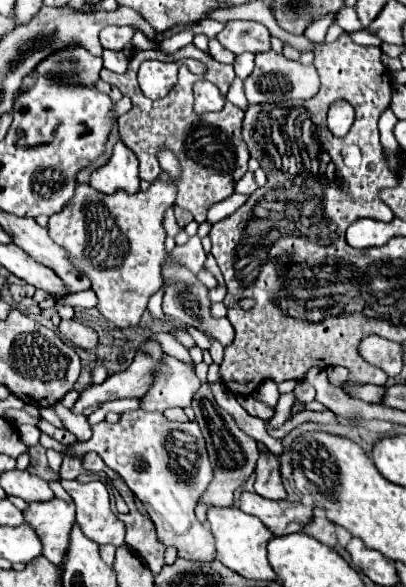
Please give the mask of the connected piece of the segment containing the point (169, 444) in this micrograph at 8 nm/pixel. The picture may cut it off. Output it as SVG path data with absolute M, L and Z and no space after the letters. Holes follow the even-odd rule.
M146 410L126 412L120 416L116 424L110 422L94 424L92 438L86 442L76 440L74 444L66 446L66 454L62 456L78 458L90 450L98 452L104 464L124 478L134 496L150 512L158 536L166 546L176 546L178 556L188 560L216 558L212 532L206 526L202 526L194 516L198 496L205 492L212 476L204 436L196 422L170 422L160 412L146 412ZM170 458L180 468L174 468L174 464L170 464ZM182 468L186 472L182 472Z

